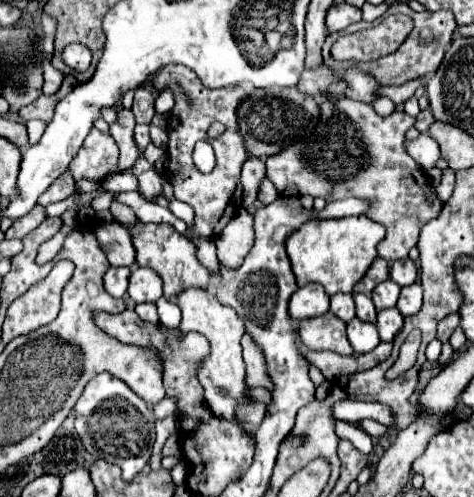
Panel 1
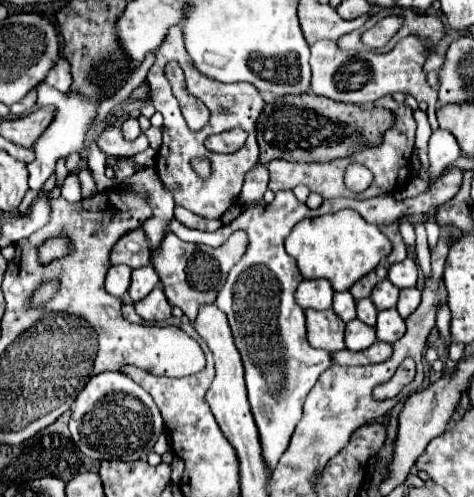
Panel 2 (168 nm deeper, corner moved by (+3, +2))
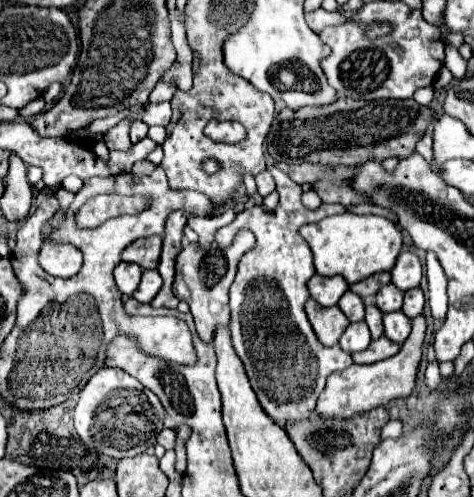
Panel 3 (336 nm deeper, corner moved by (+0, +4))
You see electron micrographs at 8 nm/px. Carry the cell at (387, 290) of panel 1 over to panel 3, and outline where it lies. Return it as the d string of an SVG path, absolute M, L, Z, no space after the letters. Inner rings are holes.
M387 284L377 292L377 308L381 312L401 310L401 304L403 304L403 292L397 290L397 286Z

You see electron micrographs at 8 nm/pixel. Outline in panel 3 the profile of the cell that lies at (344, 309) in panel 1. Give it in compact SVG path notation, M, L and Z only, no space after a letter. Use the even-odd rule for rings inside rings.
M347 290L347 292L341 296L339 308L345 312L345 316L347 316L351 322L359 322L359 320L363 320L363 316L365 316L365 310L363 310L365 304L363 304L361 296L353 294L351 290Z

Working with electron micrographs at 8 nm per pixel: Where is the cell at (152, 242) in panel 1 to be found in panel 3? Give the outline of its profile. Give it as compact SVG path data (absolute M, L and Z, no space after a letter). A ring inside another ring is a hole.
M239 230L235 240L221 248L217 244L211 244L209 248L201 248L199 242L189 242L181 248L175 264L175 282L173 282L173 294L187 302L195 320L195 328L201 340L211 342L213 332L217 324L229 324L229 286L235 278L237 262L239 258L255 246L255 236L249 230Z

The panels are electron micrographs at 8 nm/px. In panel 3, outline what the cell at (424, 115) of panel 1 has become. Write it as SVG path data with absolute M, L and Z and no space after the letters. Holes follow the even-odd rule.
M442 66L442 68L439 70L438 75L433 83L435 91L437 92L447 87L452 81L452 79L453 79L453 76L451 72L445 66Z

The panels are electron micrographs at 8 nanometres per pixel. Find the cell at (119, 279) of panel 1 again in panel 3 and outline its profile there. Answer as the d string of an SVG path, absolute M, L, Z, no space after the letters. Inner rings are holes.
M121 262L117 268L115 268L115 284L117 288L131 296L135 292L135 288L139 286L139 280L141 280L141 268L135 266L135 264L129 264L129 262Z

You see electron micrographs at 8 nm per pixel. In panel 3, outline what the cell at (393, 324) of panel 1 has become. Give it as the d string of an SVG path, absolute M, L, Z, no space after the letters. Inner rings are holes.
M399 310L393 314L383 314L385 336L397 344L403 344L411 332L411 320Z

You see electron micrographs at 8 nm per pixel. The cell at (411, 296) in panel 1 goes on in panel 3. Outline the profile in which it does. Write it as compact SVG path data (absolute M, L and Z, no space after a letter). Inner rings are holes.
M413 288L413 290L407 290L405 292L405 302L403 302L403 312L409 316L409 318L415 318L423 312L423 292L421 288Z

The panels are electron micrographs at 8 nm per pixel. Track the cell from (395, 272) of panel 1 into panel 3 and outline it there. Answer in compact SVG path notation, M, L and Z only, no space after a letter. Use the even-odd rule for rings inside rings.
M401 252L393 270L391 270L391 282L399 288L399 290L411 290L417 288L423 276L423 268L421 268L421 260L417 258L417 254L413 252Z

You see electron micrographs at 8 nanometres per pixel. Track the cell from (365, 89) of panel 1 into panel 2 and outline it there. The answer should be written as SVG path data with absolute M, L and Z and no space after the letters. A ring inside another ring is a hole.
M418 36L402 38L388 54L374 54L374 52L354 52L338 48L336 40L318 40L312 44L312 86L310 90L320 96L330 96L332 100L352 102L352 104L374 104L378 98L386 94L404 92L414 96L418 102L428 104L426 114L434 131L439 127L436 112L438 110L438 93L428 86L424 62L430 56L430 48Z

